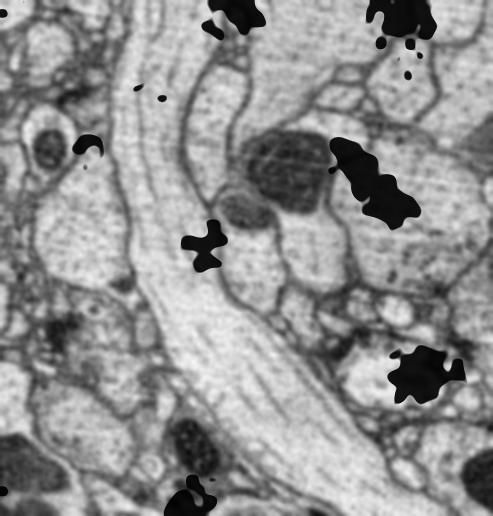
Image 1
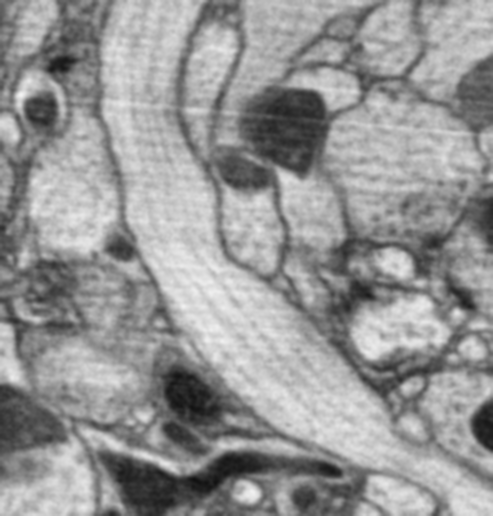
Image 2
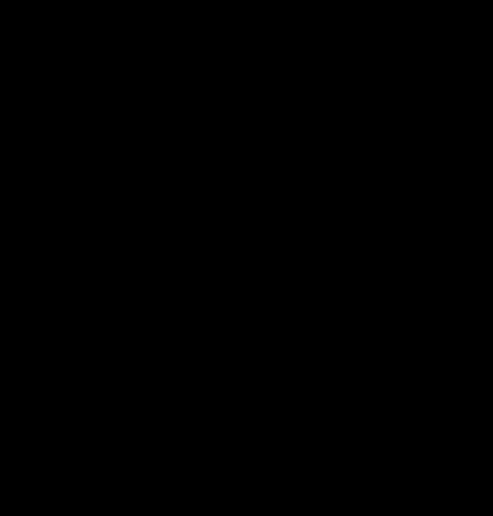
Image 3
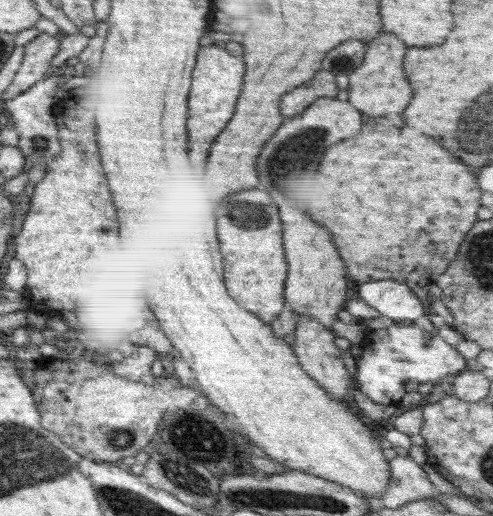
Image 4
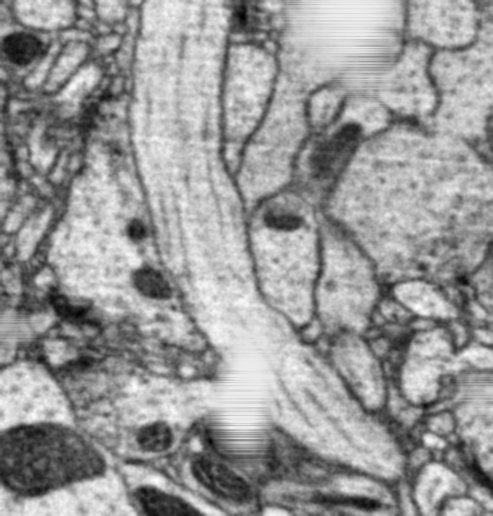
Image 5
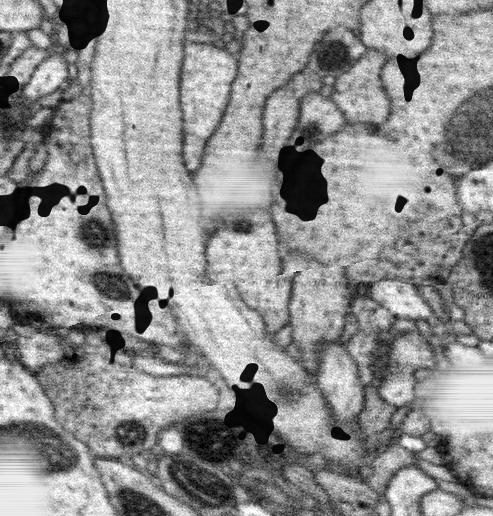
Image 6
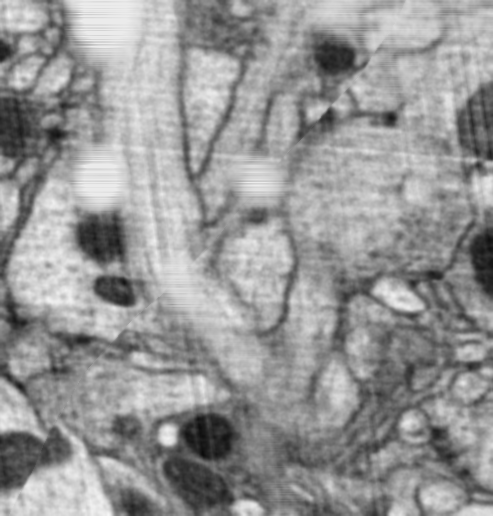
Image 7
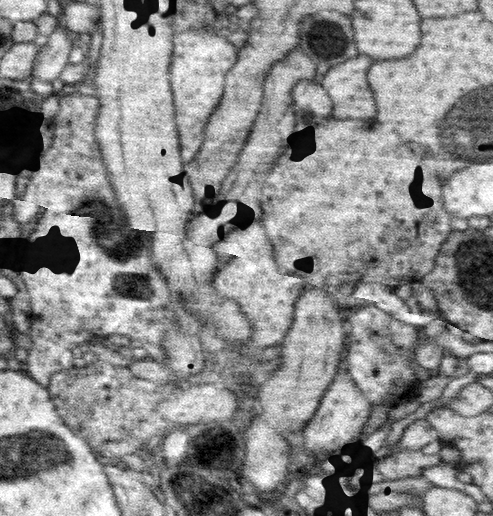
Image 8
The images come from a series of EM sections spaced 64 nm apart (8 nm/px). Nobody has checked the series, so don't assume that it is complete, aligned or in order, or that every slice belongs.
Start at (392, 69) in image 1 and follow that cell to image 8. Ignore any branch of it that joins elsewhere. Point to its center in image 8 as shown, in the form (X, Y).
(347, 84)

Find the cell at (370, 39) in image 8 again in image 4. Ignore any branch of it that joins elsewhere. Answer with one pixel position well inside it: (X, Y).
(418, 8)

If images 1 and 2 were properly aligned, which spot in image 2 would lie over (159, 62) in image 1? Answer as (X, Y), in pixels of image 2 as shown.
(147, 25)

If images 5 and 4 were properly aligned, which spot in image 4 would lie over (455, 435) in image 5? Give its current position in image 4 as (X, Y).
(422, 436)

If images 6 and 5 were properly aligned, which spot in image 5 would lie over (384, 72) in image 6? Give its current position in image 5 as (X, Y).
(425, 68)

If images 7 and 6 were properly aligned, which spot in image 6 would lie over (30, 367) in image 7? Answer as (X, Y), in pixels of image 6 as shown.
(45, 356)

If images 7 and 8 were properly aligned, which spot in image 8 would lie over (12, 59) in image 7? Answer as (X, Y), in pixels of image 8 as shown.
(6, 48)

